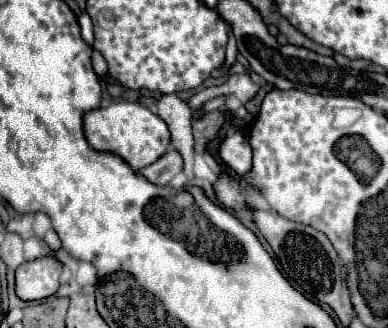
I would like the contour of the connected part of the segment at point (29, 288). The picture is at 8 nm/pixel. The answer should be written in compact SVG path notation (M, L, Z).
M52 255L26 261L16 269L16 295L24 301L50 297L60 287L60 273L62 263Z

